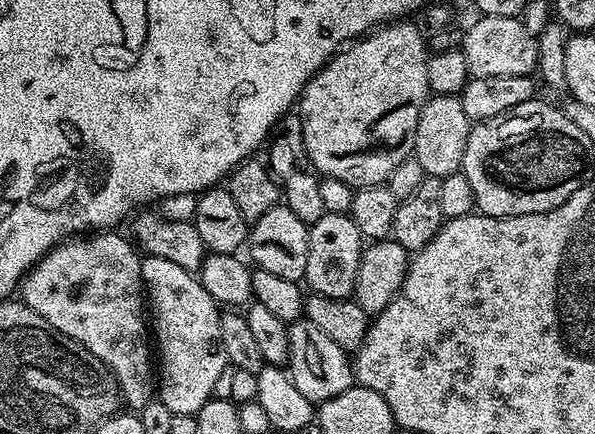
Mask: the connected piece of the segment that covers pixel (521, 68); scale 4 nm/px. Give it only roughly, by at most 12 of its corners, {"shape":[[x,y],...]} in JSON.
{"shape":[[478,17],[460,50],[473,77],[533,76],[518,17]]}

